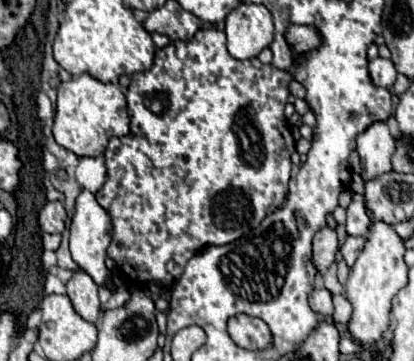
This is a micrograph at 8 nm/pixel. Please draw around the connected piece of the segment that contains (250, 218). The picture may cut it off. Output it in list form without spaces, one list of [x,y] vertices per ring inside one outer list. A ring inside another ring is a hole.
[[[218,27],[200,29],[200,31],[196,31],[194,39],[190,39],[190,41],[168,43],[164,49],[156,51],[154,65],[148,71],[140,71],[140,73],[134,73],[130,77],[130,87],[126,93],[128,115],[130,115],[130,133],[124,137],[110,139],[108,149],[106,149],[108,179],[102,185],[102,189],[96,193],[98,203],[102,203],[102,207],[106,207],[112,215],[112,231],[114,233],[112,233],[112,243],[108,247],[108,257],[120,269],[122,279],[128,281],[126,285],[140,287],[140,285],[148,285],[154,281],[162,289],[174,287],[176,281],[180,279],[188,259],[192,255],[196,255],[202,247],[226,245],[226,243],[240,239],[242,235],[246,235],[254,227],[258,227],[258,223],[268,213],[272,213],[274,209],[278,209],[284,203],[286,193],[288,193],[290,169],[292,169],[290,153],[294,151],[294,141],[292,141],[292,135],[288,131],[288,121],[284,117],[284,105],[286,105],[288,95],[290,95],[290,91],[288,91],[290,79],[292,79],[290,73],[276,69],[272,65],[264,65],[258,59],[246,59],[246,61],[234,59],[226,51],[226,33]]]

